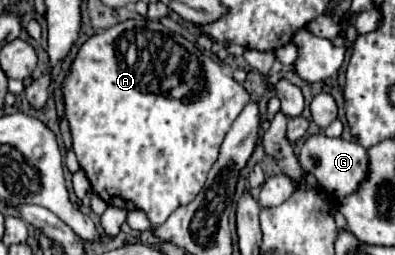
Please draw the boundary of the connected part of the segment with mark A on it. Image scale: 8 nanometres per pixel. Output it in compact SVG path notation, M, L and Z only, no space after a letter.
M143 17L139 21L131 19L131 21L117 23L115 27L109 27L103 33L97 33L83 43L81 51L77 53L77 57L71 65L71 73L63 83L63 99L65 99L65 115L69 119L71 135L73 135L73 151L79 159L81 169L87 171L93 191L107 205L115 205L115 207L121 207L127 211L141 209L149 217L151 225L155 227L155 225L161 225L163 221L167 221L167 217L179 205L189 205L197 197L197 193L203 189L207 173L219 157L219 147L221 147L225 133L229 131L229 127L233 125L233 121L237 119L237 115L243 111L243 107L249 103L251 97L245 91L245 87L239 85L219 63L215 63L213 59L209 59L201 51L197 51L197 47L193 43L189 43L185 37L181 37L177 33L169 33L167 27L163 27L159 21L149 21Z

